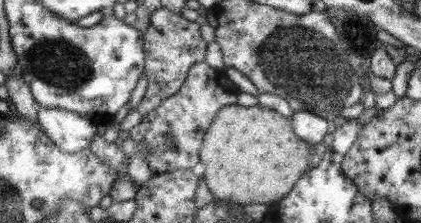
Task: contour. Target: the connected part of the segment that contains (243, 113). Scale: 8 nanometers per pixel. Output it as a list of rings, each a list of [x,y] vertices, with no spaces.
[[[237,104],[222,107],[215,115],[206,135],[203,136],[202,149],[198,153],[198,159],[205,166],[202,174],[204,182],[213,197],[241,206],[246,204],[270,206],[275,200],[281,200],[293,188],[297,178],[305,174],[305,170],[308,169],[307,156],[309,156],[309,146],[295,136],[291,120],[258,104],[250,107]]]

